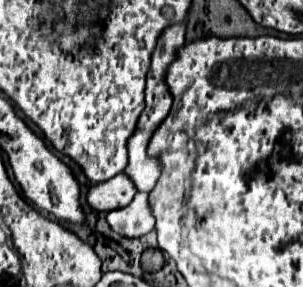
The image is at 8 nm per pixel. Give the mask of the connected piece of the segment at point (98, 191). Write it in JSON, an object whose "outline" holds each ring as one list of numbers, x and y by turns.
{"outline":[[118,174,106,182,90,186,86,202,96,212,110,212,130,204,134,196,136,196,136,186,132,184,132,180,126,174]]}

